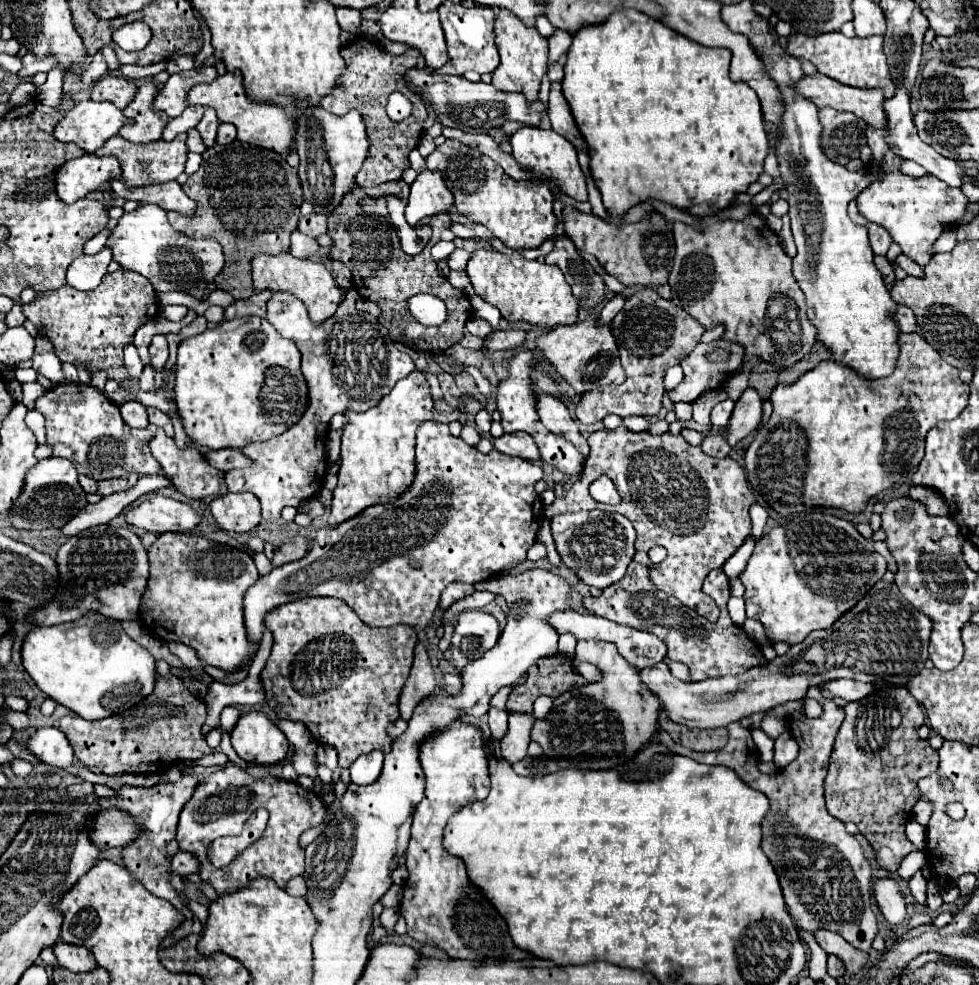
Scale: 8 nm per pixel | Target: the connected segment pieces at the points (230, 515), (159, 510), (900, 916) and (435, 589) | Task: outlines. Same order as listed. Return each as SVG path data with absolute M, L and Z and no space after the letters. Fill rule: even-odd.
M224 494L210 502L210 512L222 530L248 532L260 522L260 502L254 494Z
M152 496L126 512L126 522L148 532L186 532L200 524L200 514L186 502Z
M890 878L878 880L874 884L874 896L880 906L880 912L890 924L902 924L906 920L906 902L896 880Z
M426 420L422 422L422 426L418 426L416 430L416 474L414 474L414 482L412 486L402 492L398 498L384 502L384 504L374 504L366 510L362 510L362 514L356 514L354 518L338 524L338 526L322 526L320 530L316 530L314 540L310 542L310 550L306 552L304 558L300 558L300 562L288 562L282 564L278 568L274 568L270 574L260 576L258 582L254 586L248 588L246 592L246 600L244 600L244 608L246 608L246 630L250 634L252 640L260 642L262 636L262 620L266 616L266 612L270 612L272 608L292 602L294 598L306 598L306 596L334 596L344 600L358 616L364 624L368 626L396 626L396 624L408 624L414 628L428 628L434 622L434 614L440 608L438 606L438 596L440 592L446 588L446 584L450 582L468 582L468 584L476 584L482 580L490 580L494 576L498 576L502 570L516 566L520 562L526 560L526 552L528 548L536 542L536 532L540 528L540 524L544 522L544 504L542 498L536 494L534 484L542 478L542 468L538 464L532 464L528 460L522 460L518 456L508 456L508 454L498 454L498 450L492 450L488 454L478 452L474 446L468 446L462 438L456 438L448 432L448 426L436 420ZM418 562L420 568L414 568L412 564Z

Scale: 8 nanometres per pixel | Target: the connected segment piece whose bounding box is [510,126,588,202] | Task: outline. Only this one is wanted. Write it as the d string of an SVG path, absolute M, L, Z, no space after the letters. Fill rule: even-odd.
M522 126L518 132L514 132L510 136L510 144L512 144L512 156L516 158L516 162L528 170L532 170L534 174L540 174L544 178L552 178L558 182L558 188L572 196L578 202L586 202L588 200L588 192L586 192L586 178L584 172L578 164L578 156L574 146L560 134L556 134L552 128L544 130L538 126Z

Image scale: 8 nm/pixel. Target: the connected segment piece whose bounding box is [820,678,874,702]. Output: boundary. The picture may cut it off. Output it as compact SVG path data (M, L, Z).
M844 678L834 680L834 682L824 682L820 688L828 690L832 696L844 698L846 702L860 700L860 698L868 696L874 690L872 684L864 684L864 682L856 682L856 680L844 680Z

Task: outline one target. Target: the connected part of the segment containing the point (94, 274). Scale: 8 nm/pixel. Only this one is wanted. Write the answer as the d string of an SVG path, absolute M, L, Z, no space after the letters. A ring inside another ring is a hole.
M104 246L94 256L88 256L88 254L78 256L68 266L68 284L78 290L92 290L106 274L110 260L112 260L112 250L108 250L108 246Z

